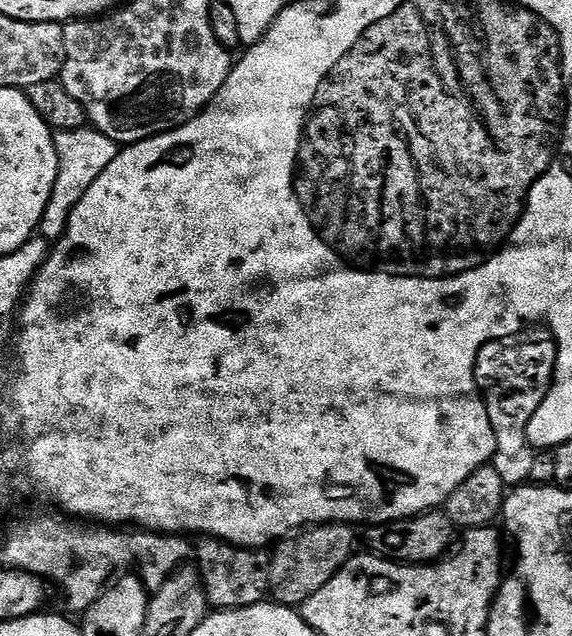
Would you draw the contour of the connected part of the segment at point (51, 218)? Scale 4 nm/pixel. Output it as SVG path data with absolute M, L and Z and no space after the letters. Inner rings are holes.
M95 128L62 130L55 135L55 140L56 151L60 157L60 171L39 228L39 233L48 240L59 240L64 237L70 216L76 205L82 200L82 196L86 196L90 186L102 176L102 172L106 172L106 168L110 168L112 161L121 152L118 143L110 140L110 136L106 136Z

